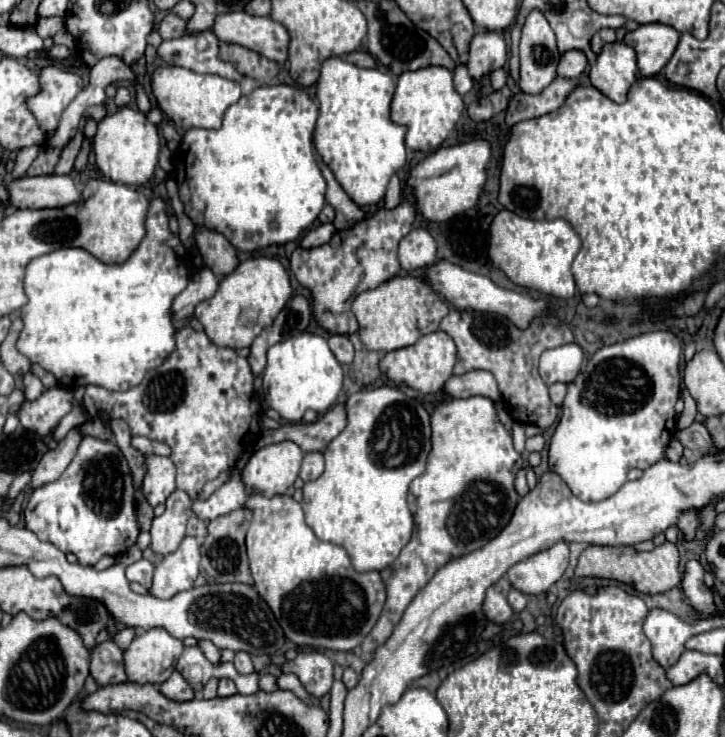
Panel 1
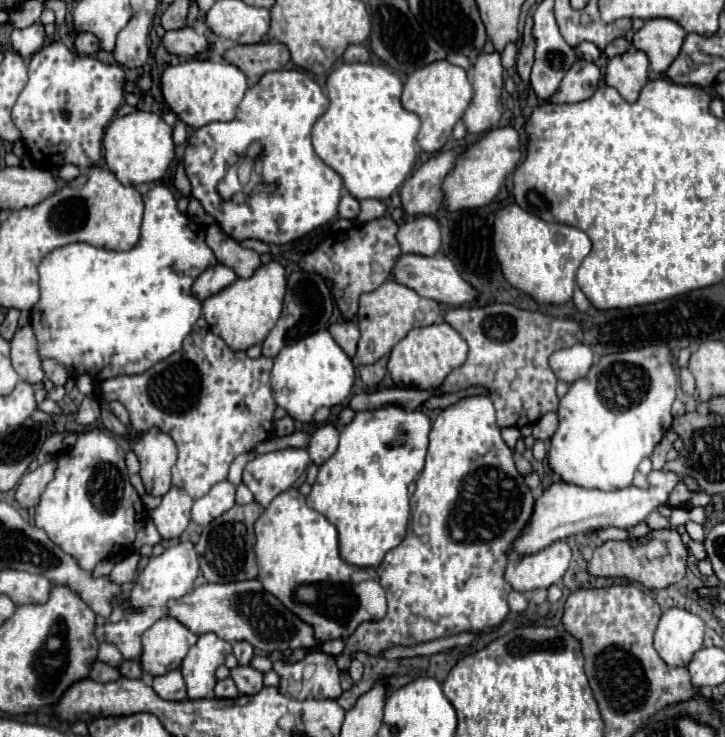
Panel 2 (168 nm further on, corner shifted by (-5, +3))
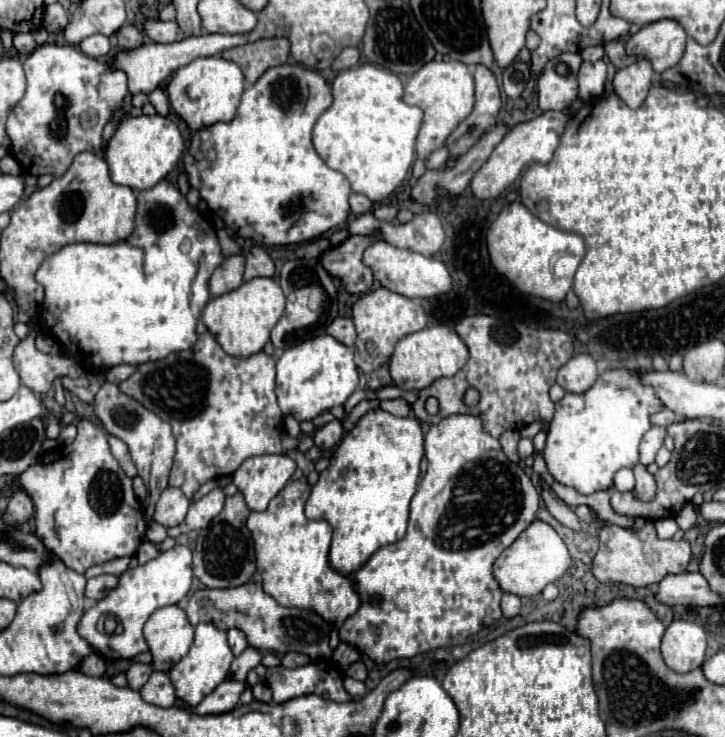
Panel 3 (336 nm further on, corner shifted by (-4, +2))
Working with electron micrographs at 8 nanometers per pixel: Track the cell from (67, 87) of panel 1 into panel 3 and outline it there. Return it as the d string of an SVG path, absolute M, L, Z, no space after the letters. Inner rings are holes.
M45 44L25 60L27 92L7 118L11 154L29 176L63 176L79 152L99 154L103 150L103 126L127 96L127 76L111 70L107 62L89 58L75 46Z

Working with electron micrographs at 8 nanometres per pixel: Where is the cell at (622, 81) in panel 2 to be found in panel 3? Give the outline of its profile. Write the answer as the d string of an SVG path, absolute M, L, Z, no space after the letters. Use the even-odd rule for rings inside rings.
M639 58L635 64L619 70L615 74L613 86L615 86L615 94L627 106L639 108L647 98L651 82L653 82L651 62L647 62L647 58Z

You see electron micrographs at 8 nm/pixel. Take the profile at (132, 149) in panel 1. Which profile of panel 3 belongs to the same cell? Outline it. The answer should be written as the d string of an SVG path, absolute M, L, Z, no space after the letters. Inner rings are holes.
M127 116L117 128L107 146L107 164L111 180L115 184L129 186L133 190L147 190L163 180L179 162L185 150L185 140L171 118L165 116Z

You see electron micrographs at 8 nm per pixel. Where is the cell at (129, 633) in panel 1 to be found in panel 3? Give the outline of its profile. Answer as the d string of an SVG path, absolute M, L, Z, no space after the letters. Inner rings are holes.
M173 546L171 550L163 552L159 558L137 566L133 570L125 570L119 576L119 582L115 586L115 590L111 590L111 594L107 594L103 600L99 600L93 608L85 610L83 618L79 620L79 634L95 648L95 652L105 660L131 660L137 654L143 654L149 650L145 638L143 638L143 624L147 622L147 618L163 606L169 604L179 604L189 588L191 588L191 578L193 578L193 570L191 570L191 550L187 546ZM103 614L113 614L119 618L121 622L121 634L105 634L103 630L99 630L99 620Z

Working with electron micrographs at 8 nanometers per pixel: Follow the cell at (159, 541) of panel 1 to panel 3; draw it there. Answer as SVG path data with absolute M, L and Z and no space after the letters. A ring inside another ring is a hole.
M167 486L161 492L161 498L159 498L157 506L155 506L153 520L167 526L167 528L177 526L177 524L183 522L183 518L187 514L187 508L189 508L189 500L185 498L185 494L179 488Z

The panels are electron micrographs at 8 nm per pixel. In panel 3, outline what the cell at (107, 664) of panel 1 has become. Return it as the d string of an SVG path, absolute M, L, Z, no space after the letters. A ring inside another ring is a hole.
M131 662L131 666L127 668L125 676L127 676L127 682L129 682L129 688L133 690L139 690L151 676L153 672L153 666L149 664L139 664L139 662Z

